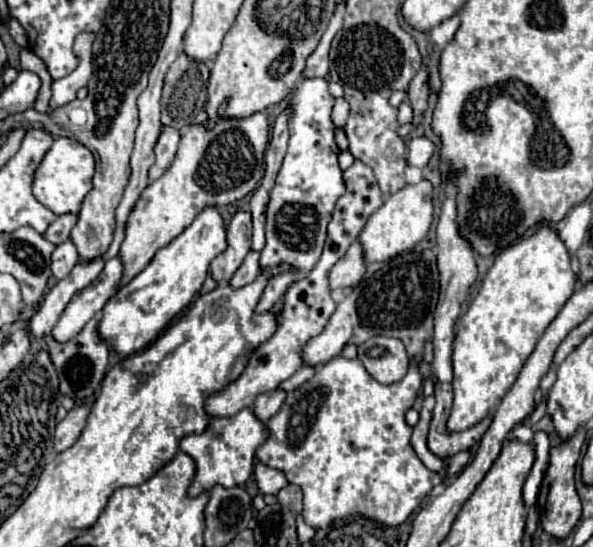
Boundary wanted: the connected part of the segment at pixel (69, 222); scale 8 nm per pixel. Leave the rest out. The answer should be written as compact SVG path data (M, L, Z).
M64 214L64 216L58 216L50 226L48 230L44 232L44 238L50 240L52 244L62 244L70 238L70 230L74 228L76 224L76 216L74 214Z

